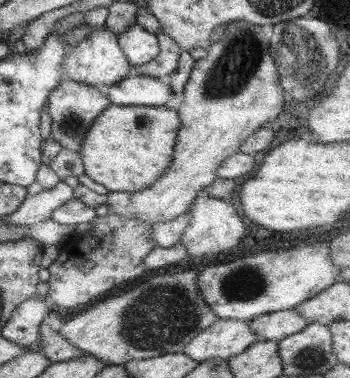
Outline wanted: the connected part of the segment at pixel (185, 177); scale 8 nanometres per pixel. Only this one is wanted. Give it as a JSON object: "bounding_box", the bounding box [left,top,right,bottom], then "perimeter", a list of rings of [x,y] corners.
{"bounding_box":[106,20,283,226],"perimeter":[[[245,20],[230,22],[225,26],[221,38],[217,42],[210,42],[205,49],[207,52],[205,58],[195,61],[184,86],[183,99],[176,110],[180,127],[171,154],[171,164],[150,187],[138,193],[108,192],[106,194],[108,213],[137,219],[152,226],[159,221],[169,221],[189,211],[196,194],[202,192],[217,177],[217,168],[223,160],[237,152],[243,140],[257,132],[265,121],[273,121],[283,107],[283,91],[279,87],[279,75],[268,53],[268,45],[268,39],[265,39],[259,26]]]}

